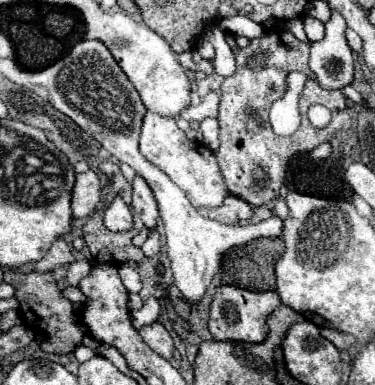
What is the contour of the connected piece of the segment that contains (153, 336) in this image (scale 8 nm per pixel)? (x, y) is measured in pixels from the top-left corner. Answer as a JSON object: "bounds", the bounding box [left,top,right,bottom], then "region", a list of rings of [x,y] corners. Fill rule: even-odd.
{"bounds":[140,322,174,360],"region":[[[160,322],[148,324],[148,326],[140,328],[140,336],[142,336],[144,342],[146,342],[156,354],[160,354],[162,358],[170,360],[170,358],[174,356],[174,340],[172,340],[172,336],[168,334],[168,330],[164,328],[164,324],[160,324]]]}

